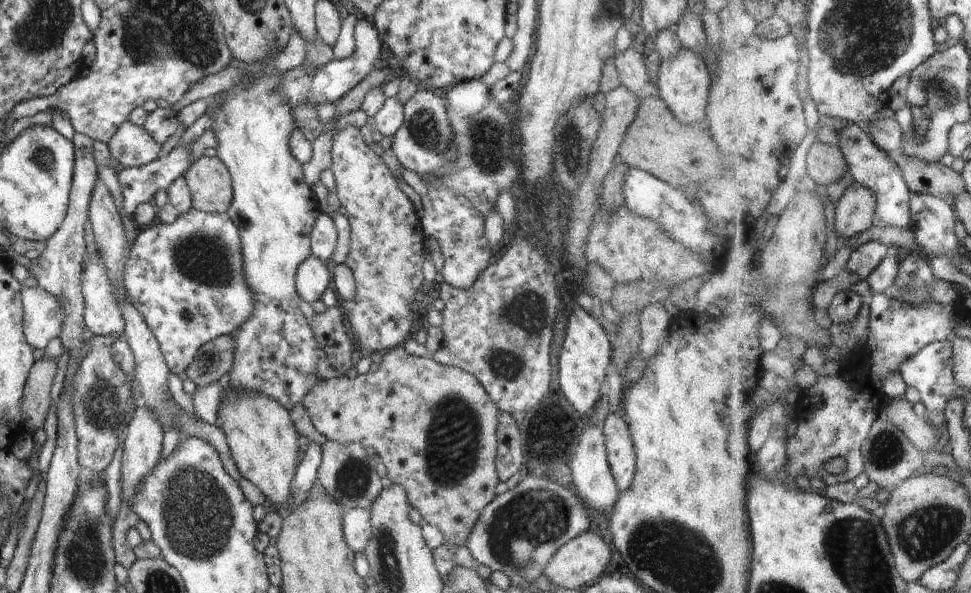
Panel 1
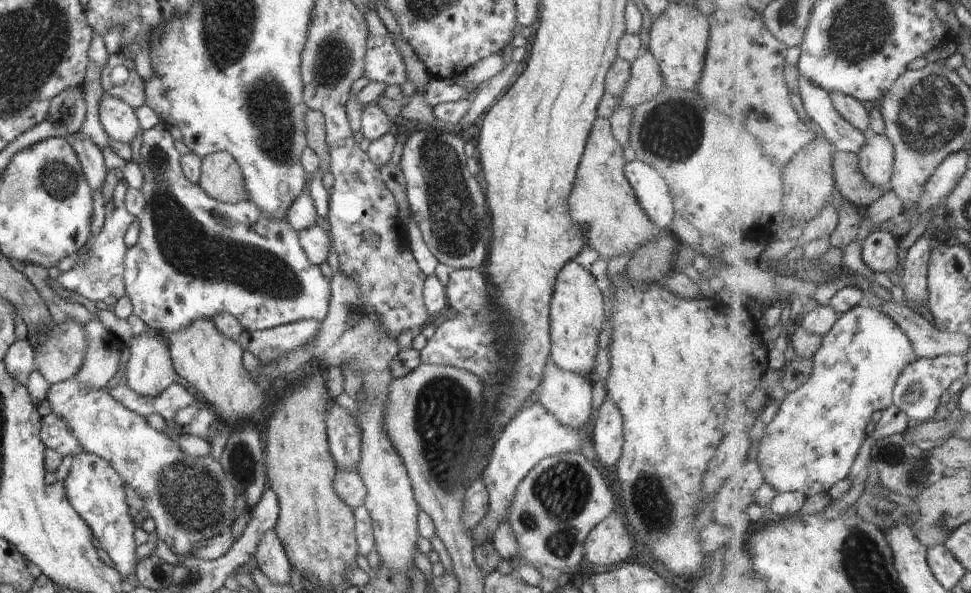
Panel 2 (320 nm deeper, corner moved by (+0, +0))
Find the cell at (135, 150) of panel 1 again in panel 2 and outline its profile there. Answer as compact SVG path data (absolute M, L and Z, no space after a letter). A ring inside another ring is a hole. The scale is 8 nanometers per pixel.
M103 94L98 105L99 119L106 134L114 140L131 144L140 130L135 110L121 98Z

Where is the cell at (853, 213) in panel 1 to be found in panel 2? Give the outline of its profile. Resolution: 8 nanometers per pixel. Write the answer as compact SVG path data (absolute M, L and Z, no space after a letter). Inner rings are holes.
M886 133L869 135L859 157L862 170L871 183L886 188L892 184L896 155L895 144Z

